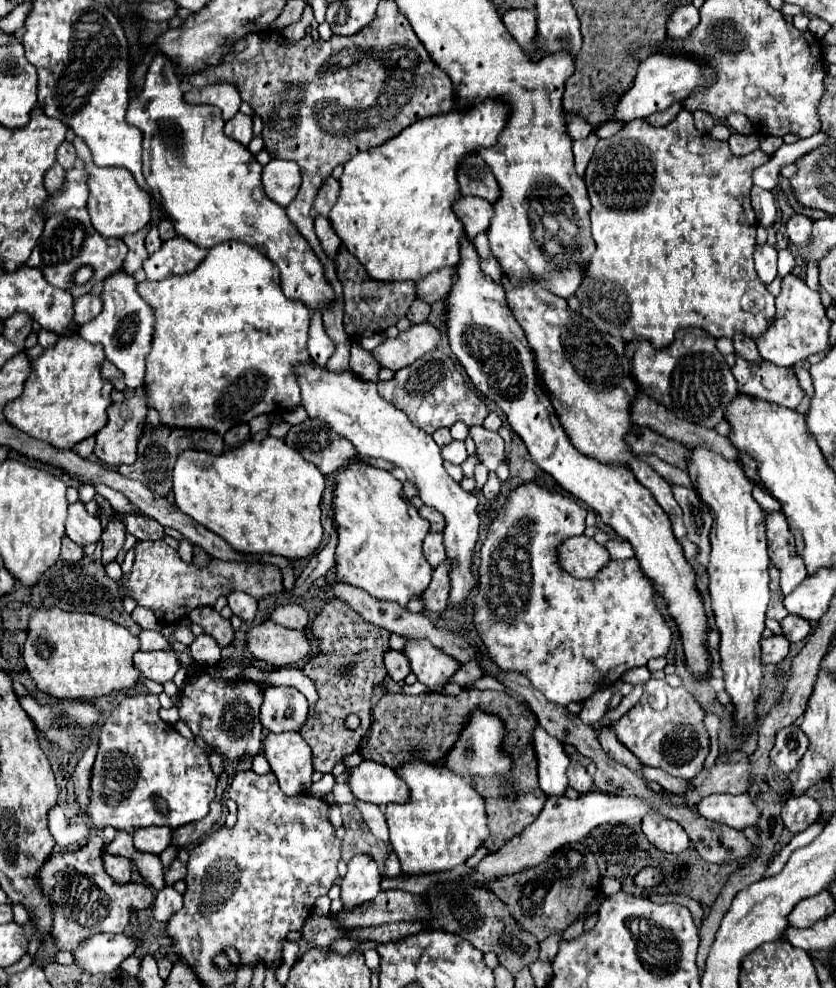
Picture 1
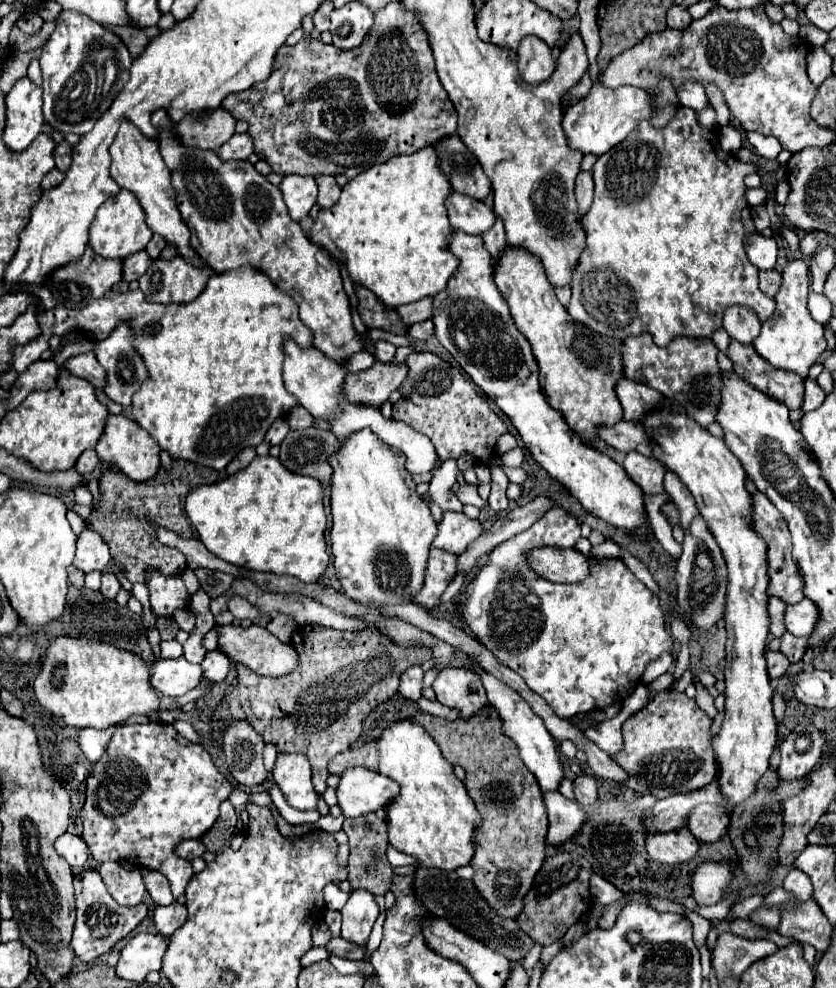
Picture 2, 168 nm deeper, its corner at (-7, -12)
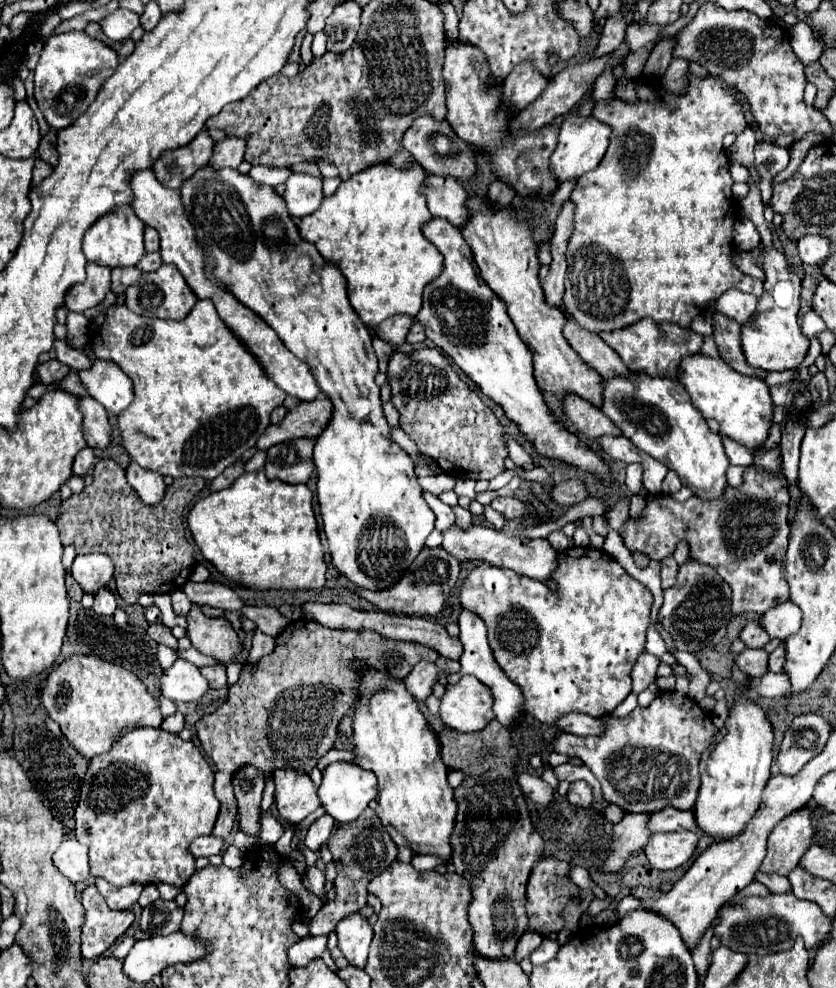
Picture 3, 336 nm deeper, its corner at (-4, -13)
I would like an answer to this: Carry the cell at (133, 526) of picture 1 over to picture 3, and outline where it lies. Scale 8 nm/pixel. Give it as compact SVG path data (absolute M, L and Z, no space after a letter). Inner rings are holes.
M100 460L94 466L94 482L80 494L60 504L56 526L62 546L74 544L76 554L102 552L114 562L118 596L136 604L142 594L170 594L184 586L194 570L194 550L186 540L184 510L206 486L204 478L176 478L164 500L148 508L126 482L124 470L114 460Z

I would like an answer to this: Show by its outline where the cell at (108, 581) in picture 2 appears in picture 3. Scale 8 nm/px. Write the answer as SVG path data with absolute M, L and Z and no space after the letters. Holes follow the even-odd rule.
M100 588L100 592L98 592L96 598L94 598L92 610L94 610L98 616L112 616L114 610L116 610L116 606L118 606L116 596L114 596L108 588Z

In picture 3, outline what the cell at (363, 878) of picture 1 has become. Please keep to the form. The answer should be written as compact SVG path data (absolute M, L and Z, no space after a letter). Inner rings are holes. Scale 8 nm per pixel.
M350 914L336 926L338 934L338 948L346 956L346 960L356 966L364 968L368 958L368 946L372 940L372 926L360 914Z

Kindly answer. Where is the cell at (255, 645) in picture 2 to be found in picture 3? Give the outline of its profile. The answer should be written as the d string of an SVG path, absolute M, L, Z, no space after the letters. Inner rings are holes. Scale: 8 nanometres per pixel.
M194 604L186 620L188 638L198 652L212 656L224 664L236 658L240 652L240 640L226 618L208 618L202 614L200 606Z

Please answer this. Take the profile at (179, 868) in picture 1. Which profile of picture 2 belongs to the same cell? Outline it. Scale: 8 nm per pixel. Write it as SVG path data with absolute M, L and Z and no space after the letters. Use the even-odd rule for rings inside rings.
M147 723L119 727L111 737L105 755L93 765L93 771L87 777L87 801L81 809L83 839L99 863L123 857L137 867L161 871L169 879L173 897L177 899L185 893L185 887L193 877L193 868L190 861L179 859L173 851L177 843L199 839L213 827L219 815L219 805L229 797L231 789L233 785L217 771L211 755L201 745L181 737L173 725Z

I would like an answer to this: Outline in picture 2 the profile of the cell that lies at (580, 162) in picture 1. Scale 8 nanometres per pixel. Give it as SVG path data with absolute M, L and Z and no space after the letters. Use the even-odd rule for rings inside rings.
M581 171L577 175L577 203L579 203L579 217L583 217L589 207L591 207L591 199L593 199L593 179L591 179L591 171Z

